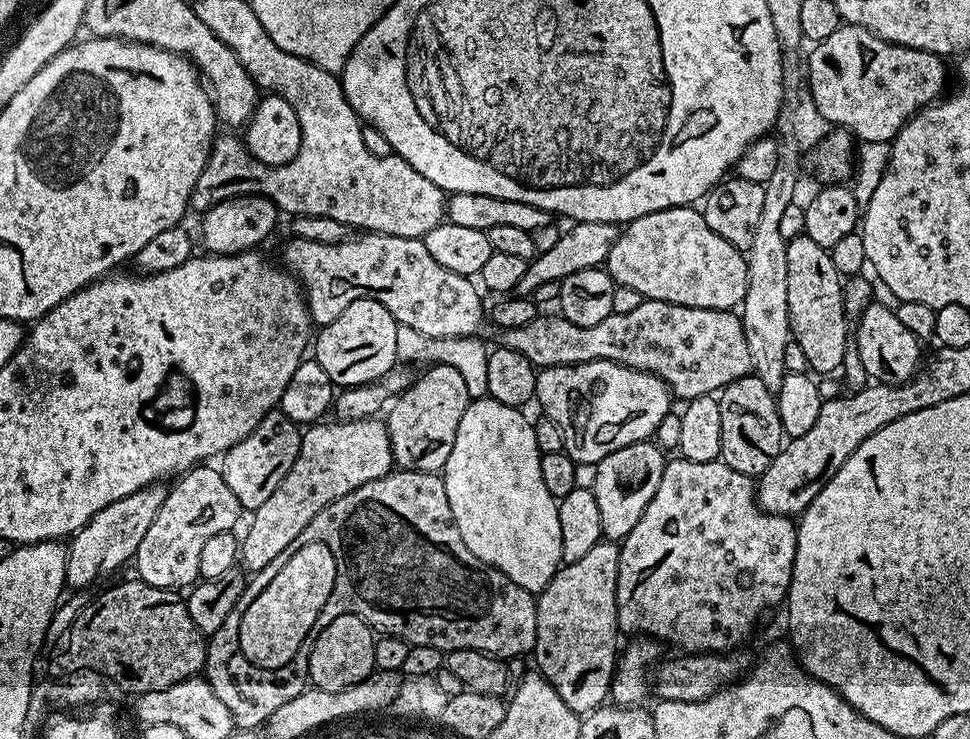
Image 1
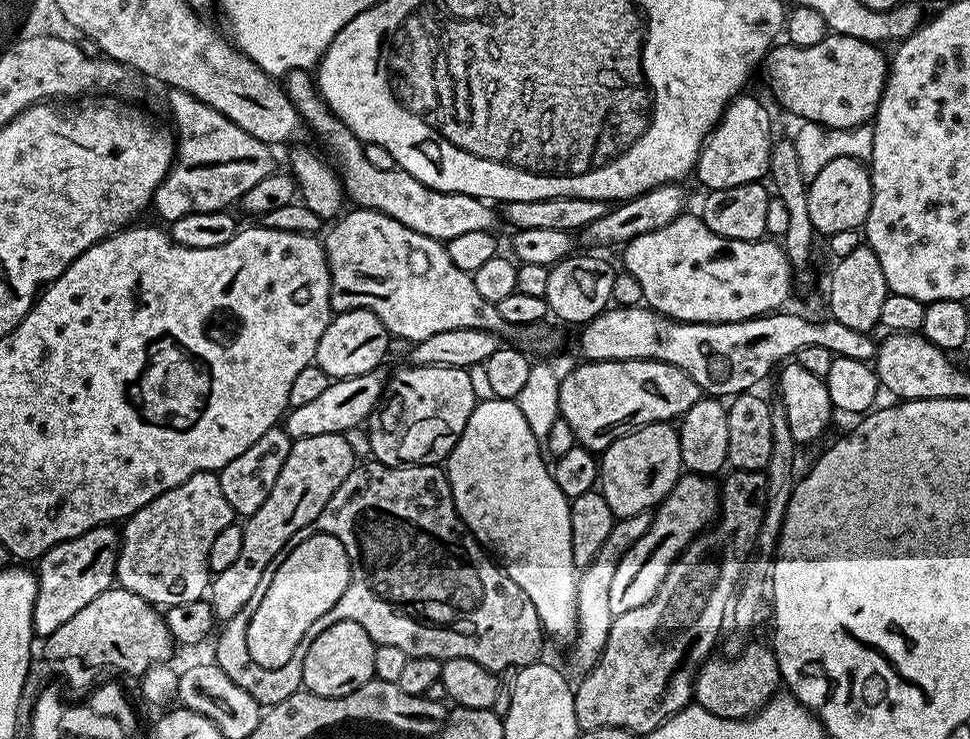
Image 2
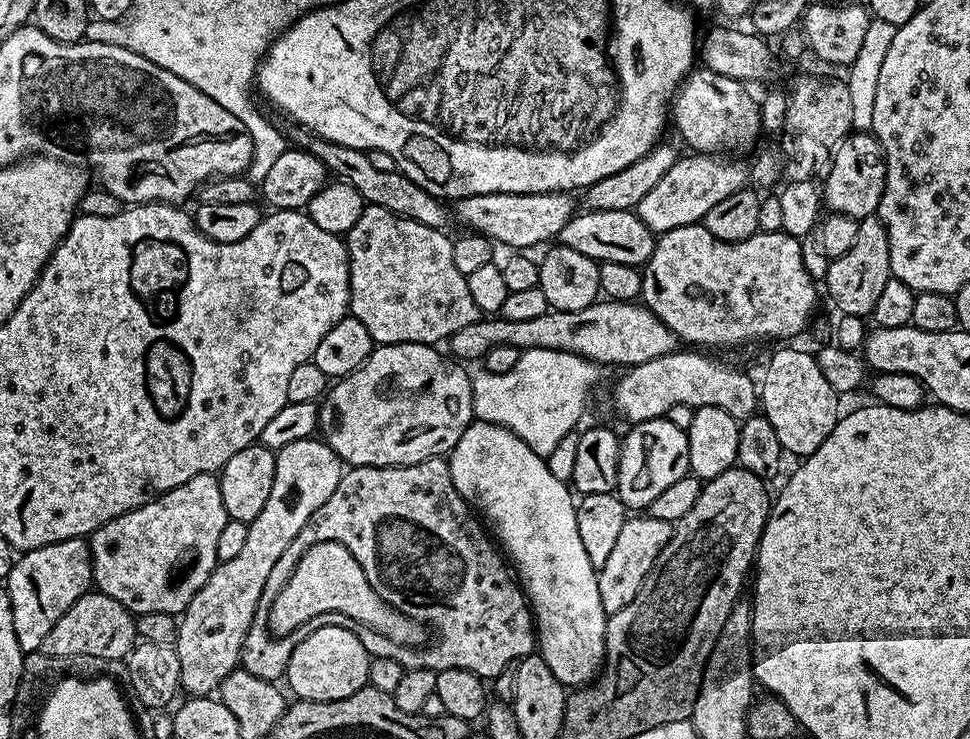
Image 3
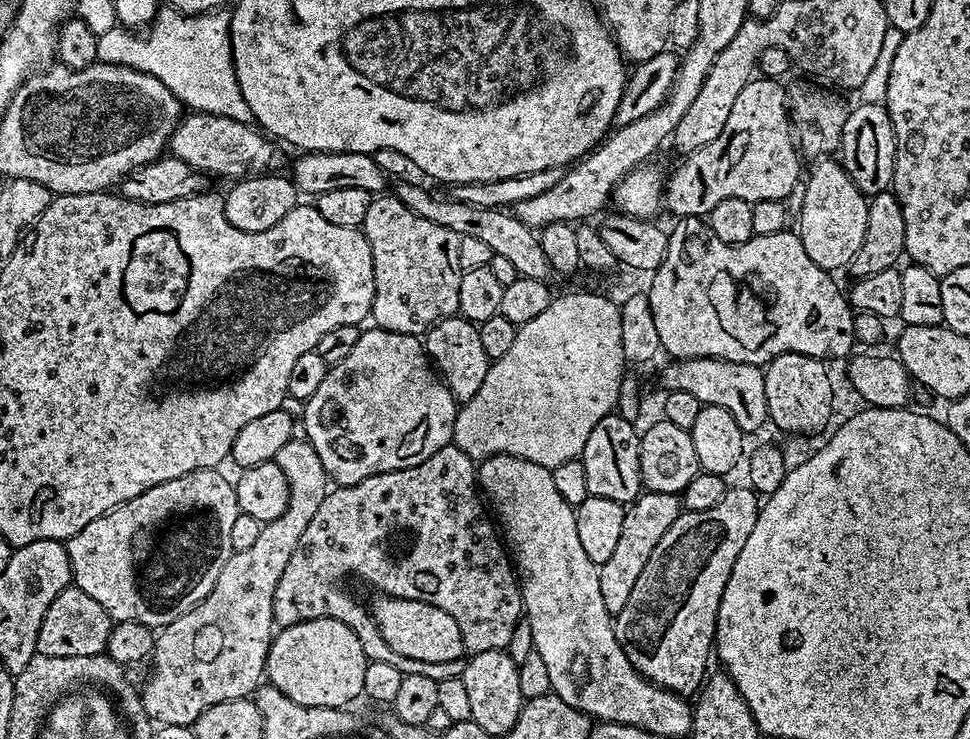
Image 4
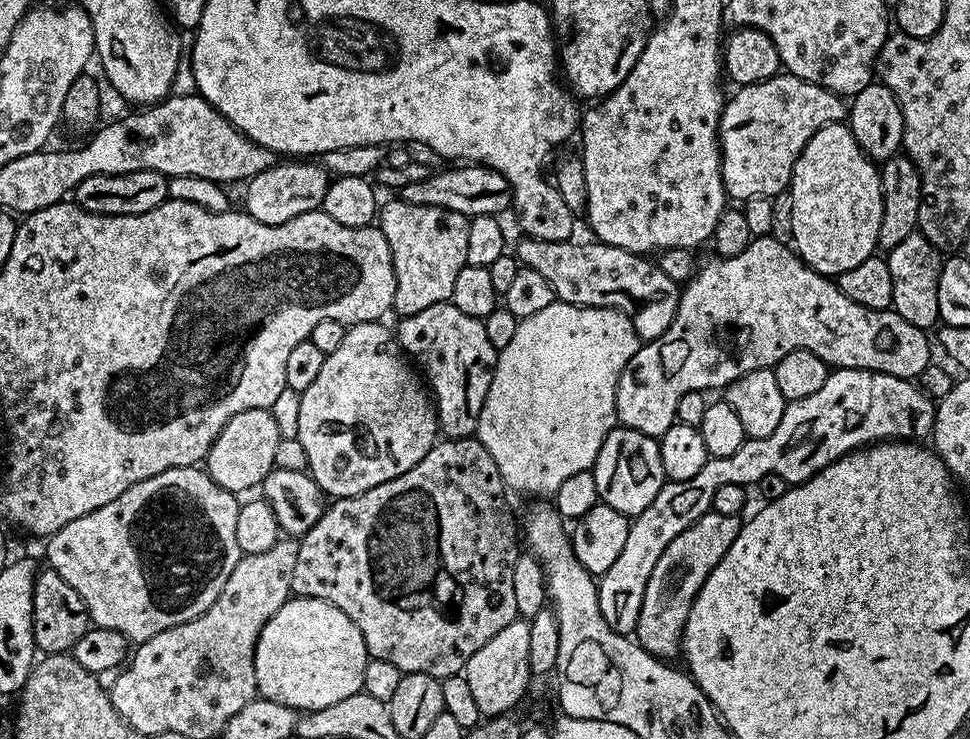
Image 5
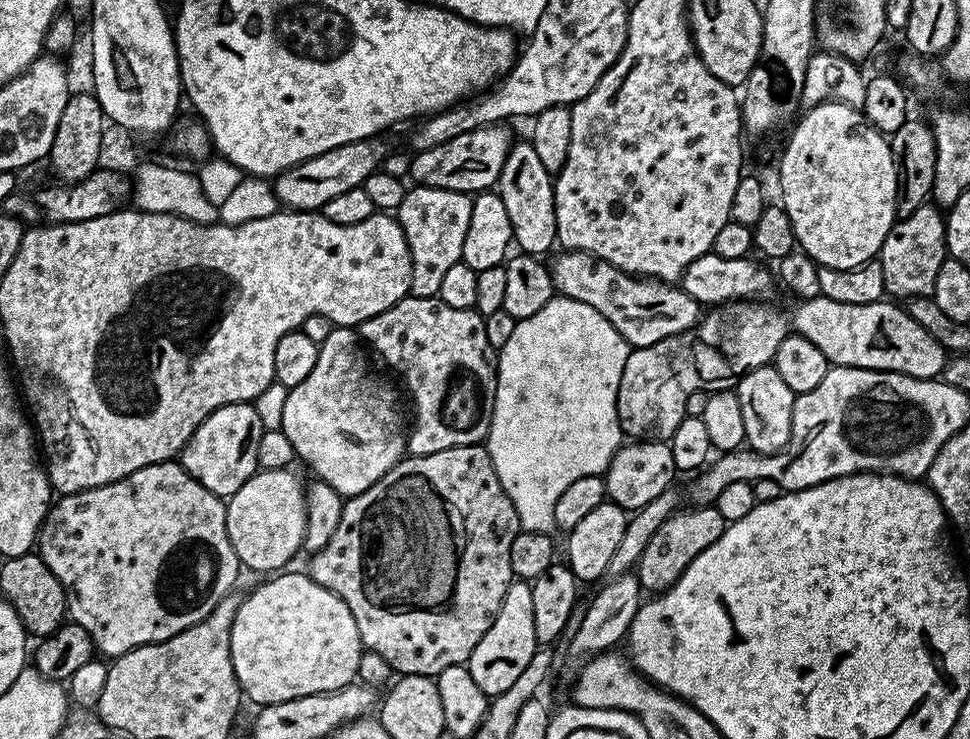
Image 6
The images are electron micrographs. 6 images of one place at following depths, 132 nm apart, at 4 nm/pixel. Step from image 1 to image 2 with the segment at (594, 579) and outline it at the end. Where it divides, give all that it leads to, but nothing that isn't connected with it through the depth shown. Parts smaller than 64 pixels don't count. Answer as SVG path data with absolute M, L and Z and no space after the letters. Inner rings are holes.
M646 511L617 519L610 530L610 538L606 538L596 561L579 573L576 581L576 635L570 644L572 664L577 668L577 673L589 672L600 661L614 619L610 610L610 578L614 578L616 563L626 554L628 547L642 538L642 534L646 534L646 530L652 525L652 518L653 513Z

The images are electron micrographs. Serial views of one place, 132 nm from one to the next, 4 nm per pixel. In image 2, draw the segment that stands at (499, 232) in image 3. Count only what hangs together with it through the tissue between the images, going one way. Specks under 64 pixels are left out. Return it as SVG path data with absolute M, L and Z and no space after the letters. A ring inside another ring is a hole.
M311 71L289 72L286 77L286 91L294 102L301 121L307 127L309 124L316 131L317 138L326 147L332 148L333 154L336 155L338 175L343 183L347 199L353 205L372 208L375 212L381 212L402 222L402 226L418 234L426 234L441 242L458 238L458 234L466 234L470 230L493 231L492 223L495 222L496 216L492 213L491 203L480 200L477 196L467 196L457 192L439 192L428 188L422 182L418 182L418 178L400 171L399 168L378 170L375 166L370 166L370 162L366 162L364 157L364 144L329 110L328 103L319 94Z

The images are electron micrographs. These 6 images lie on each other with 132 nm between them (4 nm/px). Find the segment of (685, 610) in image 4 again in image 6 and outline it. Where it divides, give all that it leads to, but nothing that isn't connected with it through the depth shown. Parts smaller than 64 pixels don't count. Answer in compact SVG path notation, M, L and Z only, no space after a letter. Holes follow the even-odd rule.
M696 506L691 510L693 512L673 512L666 522L662 522L662 526L658 526L646 550L642 550L642 558L634 569L634 575L645 589L663 590L678 582L686 566L690 566L690 562L694 562L694 558L702 554L706 546L718 542L718 538L724 533L726 522L722 514L718 514L716 507Z

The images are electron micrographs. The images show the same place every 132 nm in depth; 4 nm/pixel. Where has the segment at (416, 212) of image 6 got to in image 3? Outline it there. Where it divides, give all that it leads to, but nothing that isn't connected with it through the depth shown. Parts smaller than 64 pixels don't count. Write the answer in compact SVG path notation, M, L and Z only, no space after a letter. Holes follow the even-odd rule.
M373 204L365 207L362 218L358 218L358 222L354 222L354 226L346 234L346 243L348 246L348 265L350 266L350 298L348 299L348 307L350 314L355 320L360 320L362 326L366 326L366 330L370 330L370 338L373 345L378 344L431 344L439 345L452 337L456 331L462 330L464 326L470 323L478 323L482 319L482 314L478 310L478 306L474 306L474 298L470 298L470 290L468 289L468 278L458 270L458 266L454 266L454 250L452 249L452 240L444 237L445 233L438 228L431 228L425 224L419 224L413 220L408 220L404 216L396 216L390 210L386 210L382 206L374 206Z

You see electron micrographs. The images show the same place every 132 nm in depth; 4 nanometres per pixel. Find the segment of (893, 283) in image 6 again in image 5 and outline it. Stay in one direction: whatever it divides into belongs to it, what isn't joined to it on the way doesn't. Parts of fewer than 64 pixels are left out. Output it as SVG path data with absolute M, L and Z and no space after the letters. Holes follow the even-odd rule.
M919 230L898 242L886 253L890 266L890 279L894 282L894 298L891 311L896 312L906 322L925 330L932 330L940 324L938 314L938 274L942 270L944 260L941 249L935 248Z

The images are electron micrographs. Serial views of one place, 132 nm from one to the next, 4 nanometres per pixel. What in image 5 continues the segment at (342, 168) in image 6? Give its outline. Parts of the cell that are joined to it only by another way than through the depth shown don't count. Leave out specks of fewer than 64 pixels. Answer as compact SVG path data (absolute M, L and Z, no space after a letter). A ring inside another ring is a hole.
M277 162L262 170L262 174L247 181L243 211L263 224L281 224L298 218L298 214L315 212L323 205L330 177L326 169L316 162Z

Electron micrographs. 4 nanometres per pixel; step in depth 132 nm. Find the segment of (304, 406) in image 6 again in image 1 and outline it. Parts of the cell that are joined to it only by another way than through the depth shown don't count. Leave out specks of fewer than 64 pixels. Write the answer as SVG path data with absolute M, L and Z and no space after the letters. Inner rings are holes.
M433 364L421 372L424 373L421 376L419 373L412 385L395 397L394 403L387 409L386 423L392 443L392 459L405 472L440 474L454 447L458 424L470 397L462 374L458 374L454 366Z

